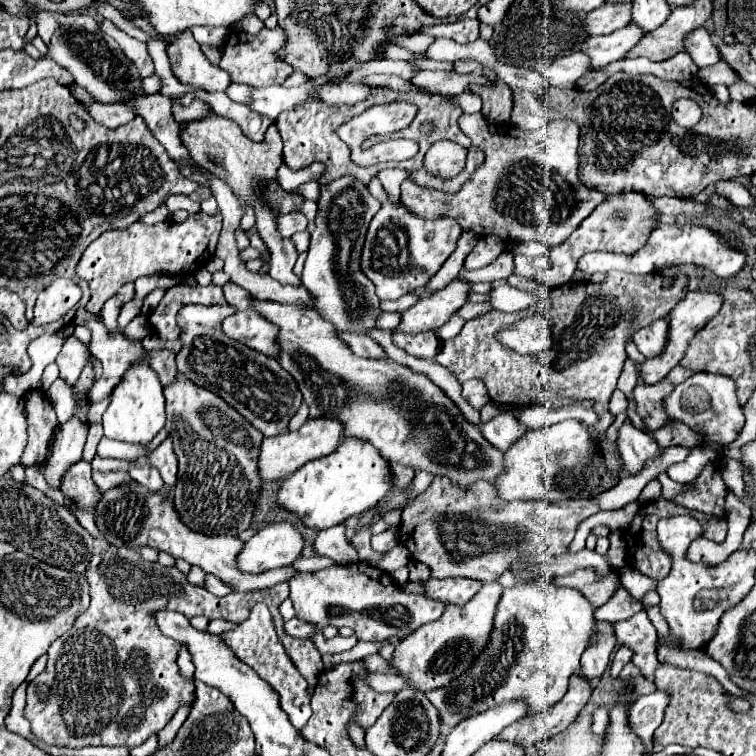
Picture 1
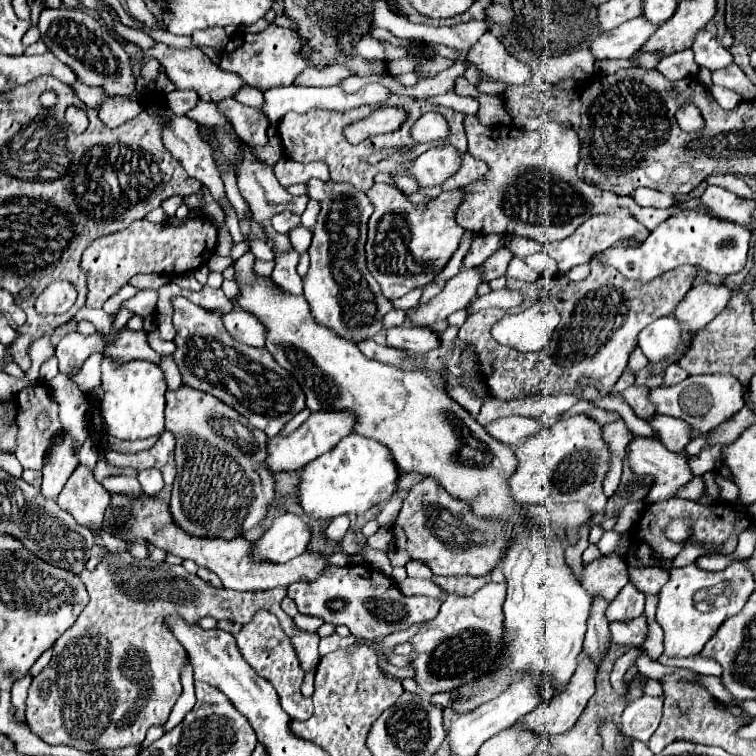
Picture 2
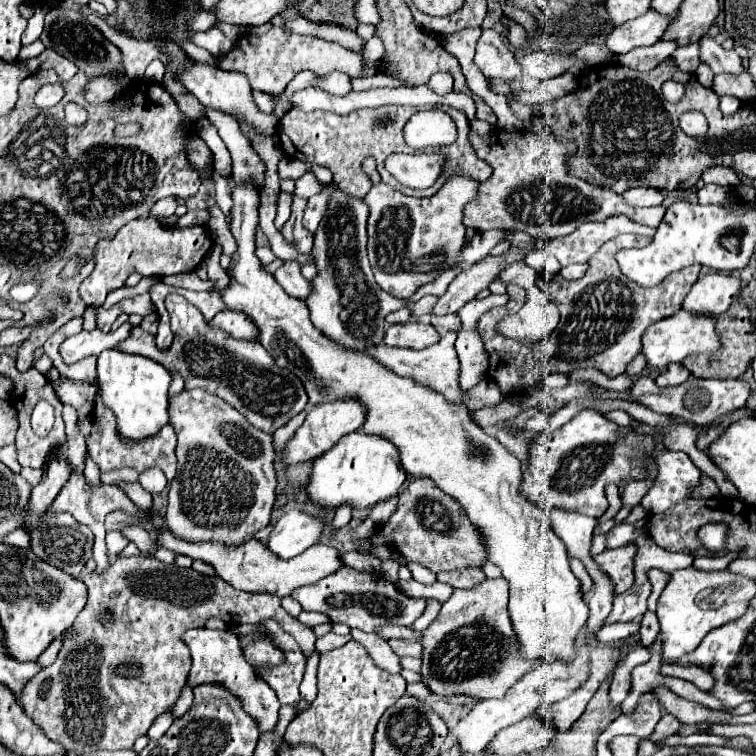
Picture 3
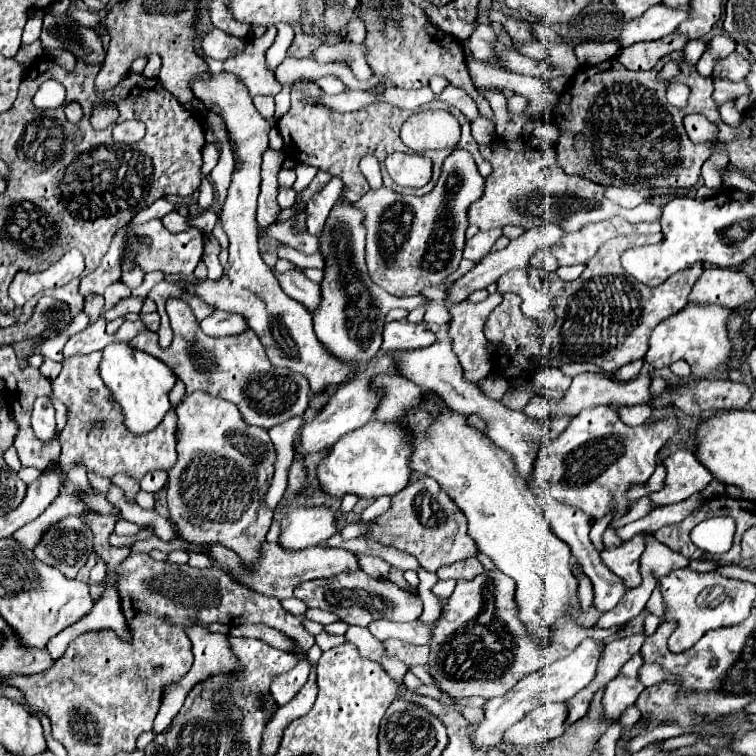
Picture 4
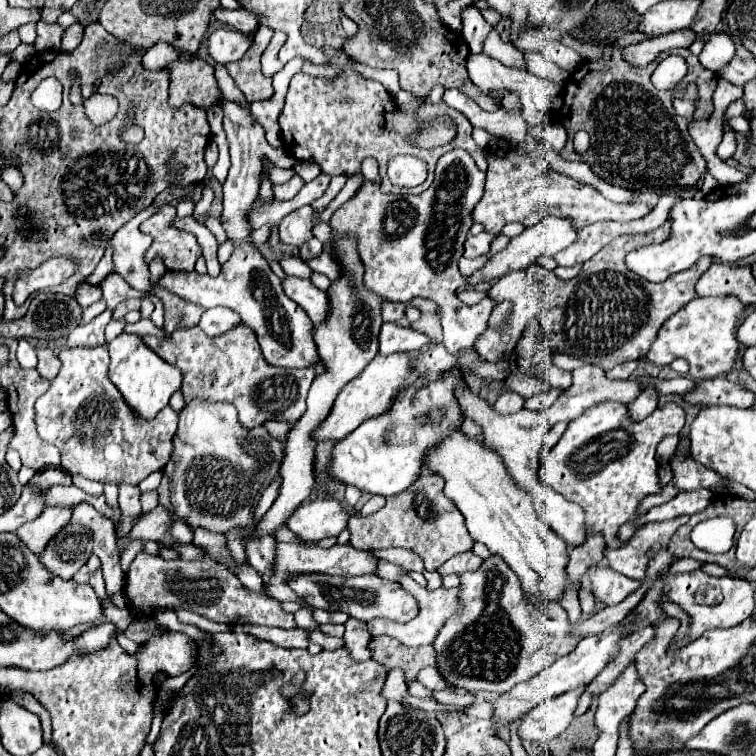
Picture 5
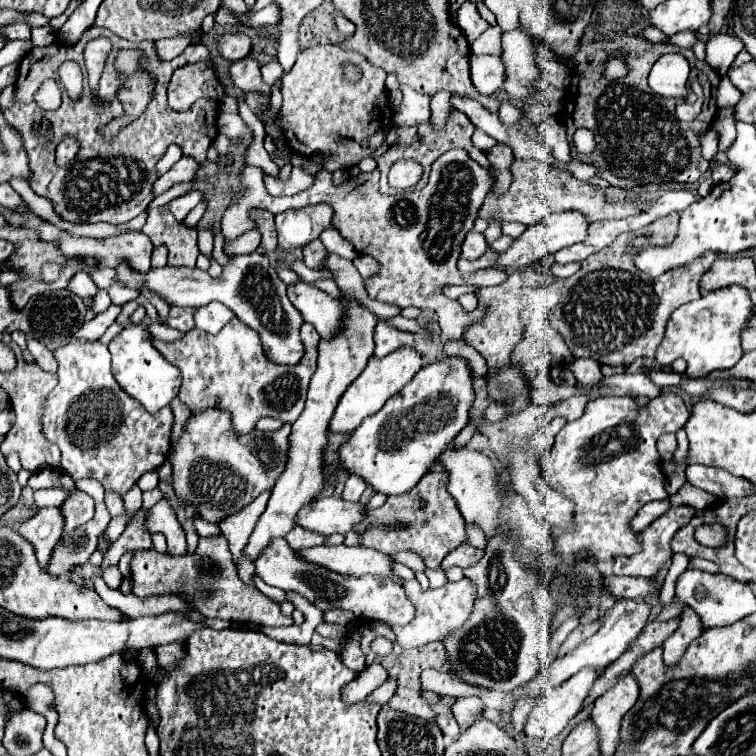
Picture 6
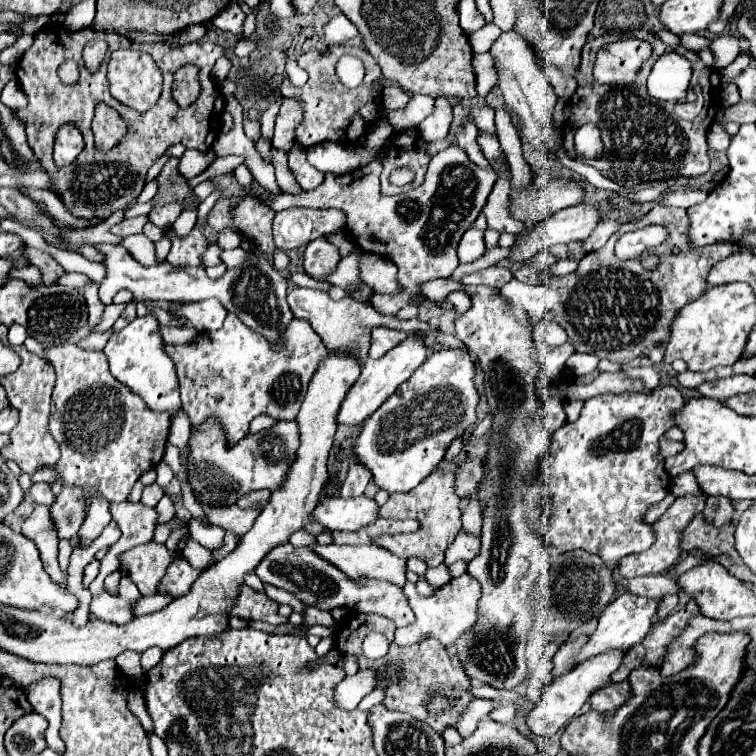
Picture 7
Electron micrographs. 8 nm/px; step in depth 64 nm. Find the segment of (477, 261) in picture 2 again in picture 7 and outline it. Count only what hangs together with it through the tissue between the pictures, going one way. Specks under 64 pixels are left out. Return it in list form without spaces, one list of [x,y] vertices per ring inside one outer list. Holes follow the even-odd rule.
[[[470,226],[464,232],[464,236],[462,236],[460,244],[458,244],[458,260],[462,264],[474,262],[476,258],[480,258],[484,254],[484,250],[486,250],[484,248],[484,232],[474,228],[474,226]]]

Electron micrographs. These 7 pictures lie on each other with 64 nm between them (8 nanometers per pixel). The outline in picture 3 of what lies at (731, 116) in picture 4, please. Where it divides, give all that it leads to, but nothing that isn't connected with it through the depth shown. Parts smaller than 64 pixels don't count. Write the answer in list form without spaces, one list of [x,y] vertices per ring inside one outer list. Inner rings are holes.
[[[722,96],[720,98],[720,110],[722,110],[724,116],[732,116],[740,108],[740,104],[742,102],[738,98],[734,98],[734,96]]]

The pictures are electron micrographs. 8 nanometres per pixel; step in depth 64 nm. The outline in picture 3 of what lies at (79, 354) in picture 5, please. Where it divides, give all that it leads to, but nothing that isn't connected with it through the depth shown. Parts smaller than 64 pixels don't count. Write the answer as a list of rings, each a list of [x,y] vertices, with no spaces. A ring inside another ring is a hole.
[[[60,376],[58,386],[56,386],[56,396],[62,404],[70,404],[78,410],[78,430],[86,438],[86,452],[98,464],[100,472],[110,472],[116,468],[134,468],[136,472],[144,472],[148,468],[160,468],[164,470],[166,478],[172,480],[176,474],[176,434],[172,430],[172,424],[164,424],[162,430],[150,438],[144,440],[130,440],[124,438],[118,432],[116,426],[116,416],[112,410],[104,406],[104,400],[100,396],[100,386],[92,380],[72,380],[66,376]],[[40,400],[32,412],[32,430],[38,436],[46,436],[52,430],[52,424],[54,424],[54,408],[46,400]]]

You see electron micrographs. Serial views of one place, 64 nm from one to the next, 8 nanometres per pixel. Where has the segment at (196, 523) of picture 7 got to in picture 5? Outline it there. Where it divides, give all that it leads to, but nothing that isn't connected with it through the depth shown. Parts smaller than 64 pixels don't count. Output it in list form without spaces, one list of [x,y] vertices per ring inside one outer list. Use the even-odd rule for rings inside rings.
[[[206,550],[198,560],[164,560],[162,556],[152,556],[138,552],[130,570],[126,574],[126,596],[134,608],[134,616],[146,616],[152,608],[188,608],[194,612],[204,612],[210,620],[226,620],[226,624],[264,624],[278,628],[294,628],[294,616],[280,608],[280,602],[258,594],[242,586],[238,576],[222,562],[212,558]]]

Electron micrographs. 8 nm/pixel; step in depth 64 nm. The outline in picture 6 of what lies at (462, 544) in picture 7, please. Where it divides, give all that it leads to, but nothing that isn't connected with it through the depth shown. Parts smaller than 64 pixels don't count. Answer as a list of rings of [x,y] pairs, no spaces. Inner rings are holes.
[[[464,542],[464,546],[458,546],[456,550],[452,550],[452,554],[448,554],[442,562],[442,568],[448,570],[450,566],[460,566],[460,568],[468,568],[474,566],[480,558],[482,558],[482,550],[470,546],[468,542]]]

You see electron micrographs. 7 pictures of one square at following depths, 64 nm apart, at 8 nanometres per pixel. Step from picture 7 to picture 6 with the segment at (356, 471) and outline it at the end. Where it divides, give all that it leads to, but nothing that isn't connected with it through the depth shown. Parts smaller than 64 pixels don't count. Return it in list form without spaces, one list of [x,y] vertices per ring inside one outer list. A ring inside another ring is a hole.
[[[352,474],[352,476],[348,476],[348,480],[346,480],[346,486],[344,486],[342,498],[356,502],[356,500],[360,500],[364,488],[366,488],[366,482],[364,482],[362,478],[356,478],[356,476]]]

